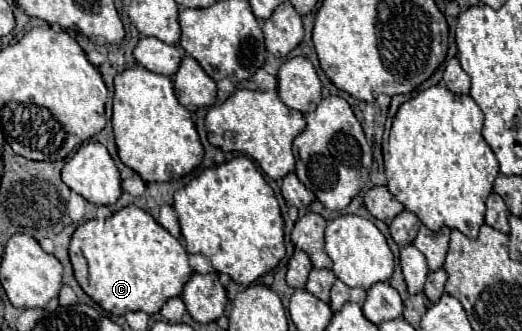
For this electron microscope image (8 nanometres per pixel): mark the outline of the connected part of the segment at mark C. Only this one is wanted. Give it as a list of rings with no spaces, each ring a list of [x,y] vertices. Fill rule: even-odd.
[[[128,205],[106,219],[88,219],[72,235],[70,261],[82,291],[112,315],[144,311],[154,315],[162,305],[178,297],[192,275],[188,253],[152,215]]]

